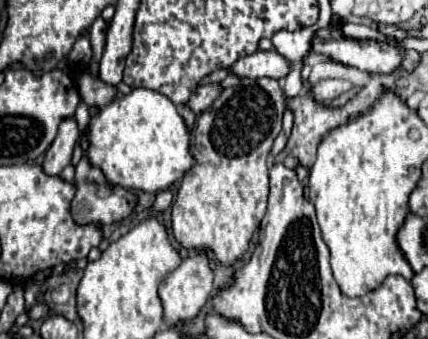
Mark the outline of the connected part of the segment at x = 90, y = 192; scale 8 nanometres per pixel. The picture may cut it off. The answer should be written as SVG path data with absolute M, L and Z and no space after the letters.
M87 129L83 131L83 137L81 137L81 149L83 149L83 157L81 157L81 161L79 161L77 167L75 167L77 193L75 193L75 199L73 199L73 203L71 203L73 219L75 219L79 225L87 225L87 223L111 225L111 223L119 223L119 221L127 219L127 217L133 213L133 209L135 209L137 197L135 197L133 193L129 193L125 187L109 185L109 183L101 177L101 171L97 171L99 177L95 177L95 175L91 175L91 171L87 171L87 169L93 169L93 165L91 165L89 159L85 157L85 153L87 153Z

